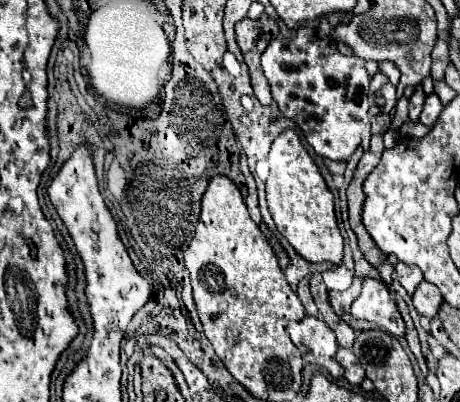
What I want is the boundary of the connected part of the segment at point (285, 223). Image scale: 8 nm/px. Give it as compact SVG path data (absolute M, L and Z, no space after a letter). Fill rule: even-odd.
M286 129L274 139L268 153L268 163L270 175L266 179L266 201L278 231L304 259L312 263L330 261L338 265L344 255L344 239L336 225L334 195L326 187L318 165L308 155L294 129Z

